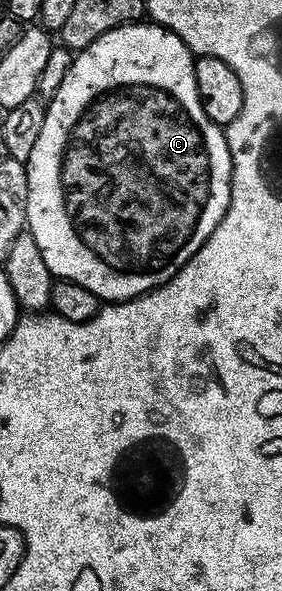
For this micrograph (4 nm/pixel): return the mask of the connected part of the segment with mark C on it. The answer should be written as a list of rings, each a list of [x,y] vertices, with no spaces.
[[[144,24],[119,25],[116,29],[106,31],[106,35],[94,39],[94,43],[73,56],[72,65],[66,71],[66,79],[62,79],[62,87],[58,87],[58,91],[47,102],[38,143],[34,143],[34,151],[30,151],[30,159],[26,162],[26,229],[34,235],[34,243],[38,243],[42,259],[46,259],[46,267],[50,267],[53,278],[78,283],[78,287],[94,291],[94,295],[98,295],[104,303],[129,301],[131,297],[140,297],[168,282],[204,246],[206,239],[210,239],[214,227],[218,227],[226,215],[232,190],[230,147],[224,138],[224,129],[215,125],[206,111],[202,111],[198,83],[194,79],[196,63],[192,50],[163,25]]]

